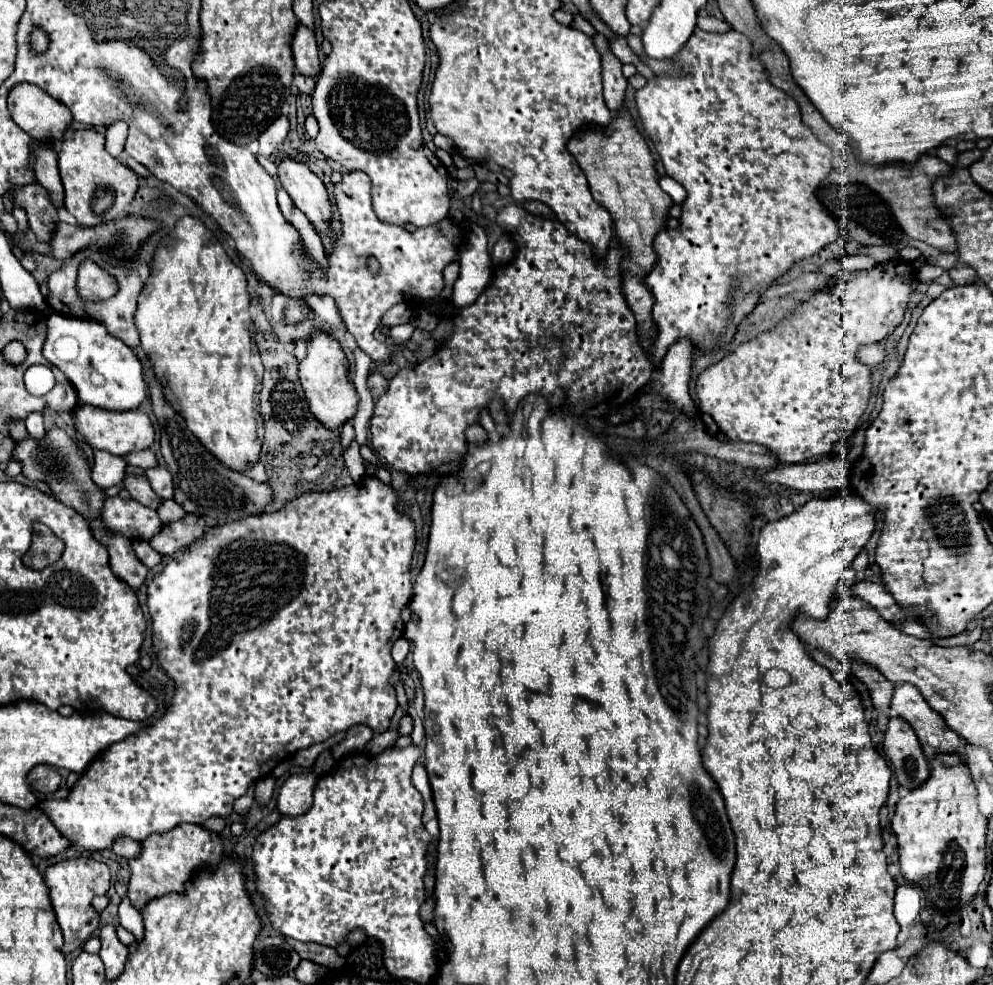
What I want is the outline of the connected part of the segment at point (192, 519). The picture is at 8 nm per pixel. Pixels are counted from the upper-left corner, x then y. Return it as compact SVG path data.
M186 515L178 521L166 523L152 539L150 545L160 555L172 555L178 549L194 543L198 537L204 535L204 519L198 515Z

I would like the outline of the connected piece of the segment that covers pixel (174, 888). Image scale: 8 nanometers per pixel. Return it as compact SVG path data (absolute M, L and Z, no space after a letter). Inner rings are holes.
M180 823L178 827L174 827L174 831L162 835L148 835L140 845L140 855L128 859L128 865L132 869L128 897L138 911L142 911L154 897L162 897L166 893L184 893L184 883L190 881L200 869L216 867L222 861L220 837L192 823Z

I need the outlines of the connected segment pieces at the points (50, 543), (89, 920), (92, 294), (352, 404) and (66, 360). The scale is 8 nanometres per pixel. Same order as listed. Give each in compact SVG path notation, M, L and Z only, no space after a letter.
M34 521L32 523L34 533L32 533L32 545L22 557L22 563L28 569L40 571L52 563L56 563L64 551L64 543L42 523Z
M72 859L72 861L62 861L58 865L48 867L46 871L46 887L48 887L48 897L56 915L56 921L62 929L64 935L64 945L62 953L72 953L78 949L86 939L94 935L94 931L100 925L98 911L92 907L92 897L96 895L106 895L110 887L110 871L108 865L96 859Z
M91 260L83 261L78 269L77 290L82 299L102 301L118 291L116 279Z
M314 331L308 341L308 355L300 363L300 381L314 417L330 429L340 429L358 411L358 393L348 377L348 359L336 339L322 331Z
M50 313L46 323L48 335L42 355L66 375L80 401L108 411L130 411L140 407L140 403L146 399L146 385L140 373L140 361L128 345L114 339L114 335L110 335L98 321Z

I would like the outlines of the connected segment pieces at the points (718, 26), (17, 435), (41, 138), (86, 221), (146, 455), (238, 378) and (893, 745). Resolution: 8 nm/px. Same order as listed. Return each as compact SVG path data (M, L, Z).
M700 15L698 17L698 27L704 29L704 31L712 31L712 33L726 33L726 31L730 31L726 21L720 21L720 19L712 17L712 15Z
M12 419L12 421L8 423L8 433L10 433L10 437L12 437L14 441L22 441L22 439L28 437L28 431L26 431L26 427L24 427L24 421L18 421L18 419Z
M20 83L16 85L10 95L8 95L8 109L12 113L12 119L14 123L24 129L34 141L38 143L46 143L46 145L54 145L56 141L62 139L64 131L70 127L70 123L74 121L72 119L72 113L66 105L58 103L56 99L52 99L46 91L42 91L40 87L36 85L30 85L30 83Z
M92 129L74 131L60 143L58 169L64 183L64 209L84 227L102 225L122 217L138 189L138 175L108 155L104 149L104 135Z
M150 449L126 455L126 463L128 463L128 465L134 465L134 467L140 467L140 469L150 469L150 467L156 467L156 465L158 465L156 455L154 455Z
M182 217L176 223L174 229L174 237L176 243L172 247L158 247L156 249L156 259L152 265L152 273L150 279L146 283L146 287L140 293L140 301L138 301L138 311L136 311L136 327L140 331L140 343L142 349L146 351L148 359L150 359L150 367L156 375L156 379L160 381L162 389L164 389L164 399L172 403L172 407L184 417L186 427L196 435L196 439L206 447L206 451L210 451L220 463L226 463L226 467L234 467L236 471L246 471L252 463L256 463L260 459L260 447L262 443L258 443L260 435L258 435L258 413L256 413L256 391L258 391L258 375L256 375L256 365L260 365L260 353L258 349L252 349L252 321L250 321L250 295L248 295L248 281L244 271L232 263L232 259L224 253L222 245L212 245L214 243L214 235L202 225L200 219L196 217Z
M900 717L890 719L882 749L894 769L900 787L914 789L928 779L930 763L922 753L918 737L904 719Z

